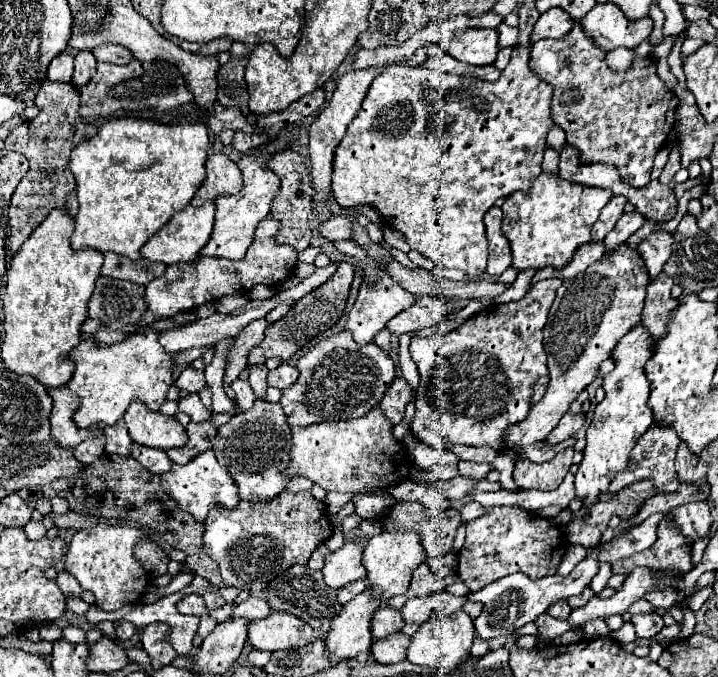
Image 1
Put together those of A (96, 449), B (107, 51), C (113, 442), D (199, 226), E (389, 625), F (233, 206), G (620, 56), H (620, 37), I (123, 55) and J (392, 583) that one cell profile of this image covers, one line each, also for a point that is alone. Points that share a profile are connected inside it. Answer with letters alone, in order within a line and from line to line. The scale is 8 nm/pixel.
A
B I
C
D
E
F
G
H
J

